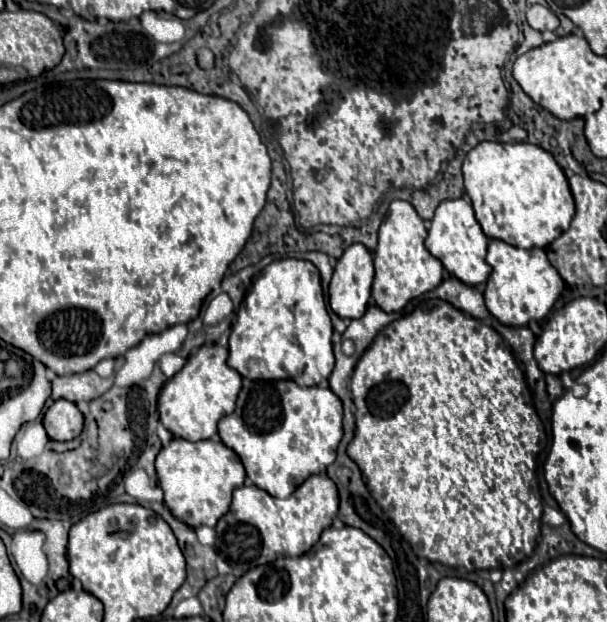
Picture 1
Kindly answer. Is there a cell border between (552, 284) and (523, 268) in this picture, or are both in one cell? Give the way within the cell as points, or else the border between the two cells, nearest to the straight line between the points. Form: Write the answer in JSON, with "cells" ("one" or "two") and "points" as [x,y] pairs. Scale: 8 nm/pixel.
{"cells":"one","points":[[553,285],[548,291]]}

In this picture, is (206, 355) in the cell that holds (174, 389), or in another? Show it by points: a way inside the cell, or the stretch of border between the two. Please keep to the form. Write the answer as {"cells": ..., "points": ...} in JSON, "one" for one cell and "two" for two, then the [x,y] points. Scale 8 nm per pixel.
{"cells":"one","points":[[184,374]]}

